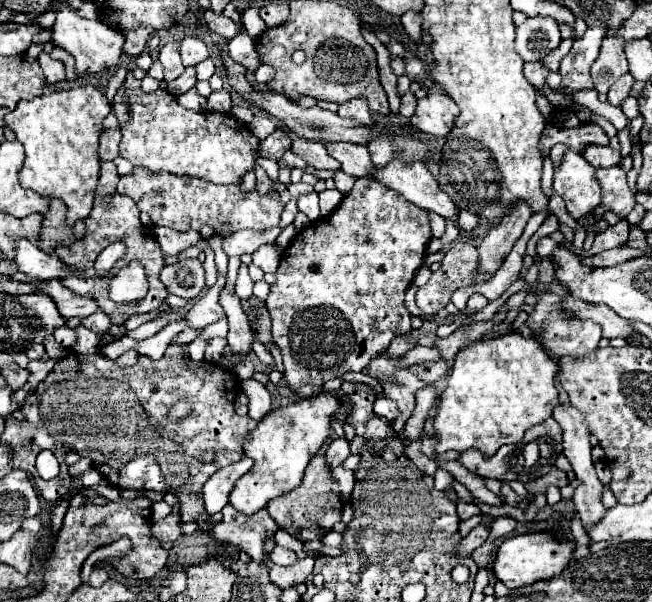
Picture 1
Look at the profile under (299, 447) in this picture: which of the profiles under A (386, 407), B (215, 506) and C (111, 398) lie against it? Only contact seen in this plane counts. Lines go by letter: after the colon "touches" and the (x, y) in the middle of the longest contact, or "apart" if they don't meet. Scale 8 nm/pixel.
A: apart
B: touches (241, 477)
C: touches (245, 437)

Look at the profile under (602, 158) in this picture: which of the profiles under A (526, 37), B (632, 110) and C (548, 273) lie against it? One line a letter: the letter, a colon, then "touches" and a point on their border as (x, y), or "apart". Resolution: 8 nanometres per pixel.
A: apart
B: apart
C: apart

